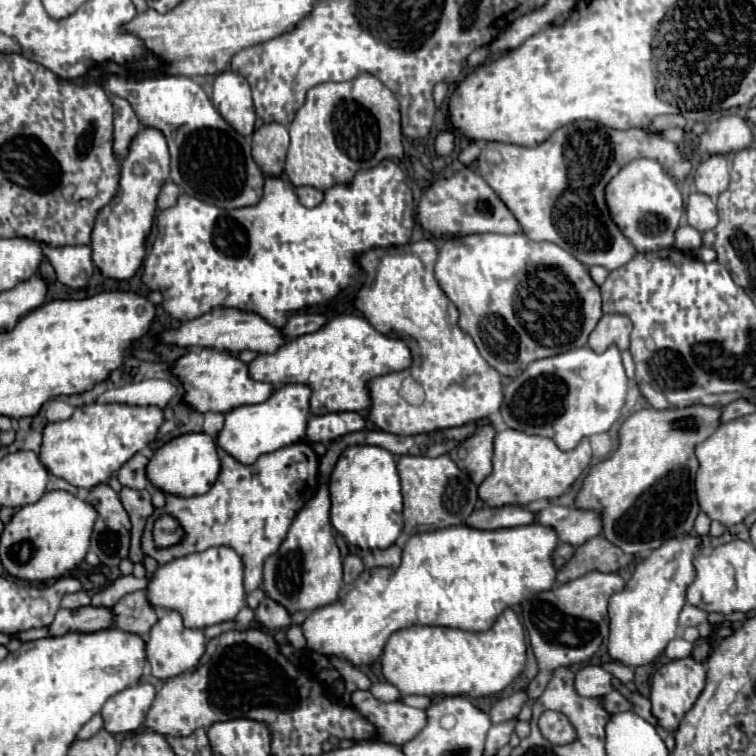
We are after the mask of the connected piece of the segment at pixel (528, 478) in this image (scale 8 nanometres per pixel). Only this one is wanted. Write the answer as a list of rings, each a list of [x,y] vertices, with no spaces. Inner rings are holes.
[[[506,428],[494,438],[494,470],[480,484],[478,494],[488,506],[526,506],[540,498],[556,498],[574,484],[574,480],[590,464],[590,458],[592,452],[588,438],[582,438],[582,442],[574,450],[562,452],[552,438]]]

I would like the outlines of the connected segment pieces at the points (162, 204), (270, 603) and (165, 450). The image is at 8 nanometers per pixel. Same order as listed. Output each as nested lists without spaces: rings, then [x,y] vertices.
[[[166,182],[166,184],[162,186],[160,194],[158,194],[158,208],[164,210],[164,208],[174,206],[176,200],[178,200],[178,194],[180,194],[180,192],[178,192],[178,186],[176,186],[174,182]]]
[[[264,598],[256,608],[256,620],[268,630],[280,630],[292,624],[292,614],[272,598]]]
[[[204,432],[182,434],[164,444],[160,450],[156,450],[156,454],[150,458],[150,466],[146,468],[146,472],[150,482],[166,494],[182,494],[182,496],[204,494],[212,488],[212,484],[220,474],[220,454],[216,438]]]

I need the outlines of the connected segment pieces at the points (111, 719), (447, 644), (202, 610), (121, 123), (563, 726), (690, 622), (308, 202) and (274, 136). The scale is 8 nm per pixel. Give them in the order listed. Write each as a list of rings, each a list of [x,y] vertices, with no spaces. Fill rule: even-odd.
[[[138,684],[130,686],[114,696],[110,696],[102,706],[104,728],[110,734],[122,734],[138,730],[144,724],[146,712],[156,696],[152,684]]]
[[[506,608],[498,616],[498,624],[486,632],[466,632],[458,628],[444,628],[444,626],[410,626],[396,630],[382,652],[382,674],[386,681],[394,684],[402,694],[422,694],[422,696],[490,696],[502,692],[520,672],[526,660],[526,638],[524,628],[518,616]]]
[[[214,546],[204,552],[194,552],[184,558],[176,558],[164,566],[160,566],[152,580],[148,582],[150,598],[158,602],[158,608],[178,610],[182,618],[186,618],[186,626],[212,626],[226,620],[234,620],[240,608],[246,604],[246,592],[244,592],[244,564],[242,558],[228,546]]]
[[[112,96],[112,104],[114,104],[114,150],[122,158],[126,156],[128,144],[140,126],[128,100]]]
[[[554,710],[542,712],[538,720],[538,728],[542,736],[552,744],[570,744],[576,740],[576,730],[562,712],[554,712]]]
[[[686,604],[682,614],[680,614],[680,626],[700,626],[708,620],[708,612],[700,610],[692,604]]]
[[[300,186],[300,188],[296,188],[296,196],[298,196],[298,200],[304,204],[304,206],[308,206],[308,208],[312,208],[312,206],[318,206],[320,202],[322,202],[322,190],[318,190],[318,188],[312,188],[312,186]]]
[[[278,122],[262,124],[254,132],[252,158],[266,176],[280,176],[284,172],[288,144],[288,128]]]

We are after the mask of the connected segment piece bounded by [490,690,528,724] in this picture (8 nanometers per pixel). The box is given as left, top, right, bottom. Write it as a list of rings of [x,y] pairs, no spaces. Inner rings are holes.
[[[520,690],[520,692],[514,692],[512,696],[508,698],[502,698],[498,700],[492,710],[490,710],[490,716],[492,716],[492,722],[498,724],[498,722],[508,722],[508,720],[514,720],[520,712],[520,708],[528,702],[528,692],[526,690]]]

